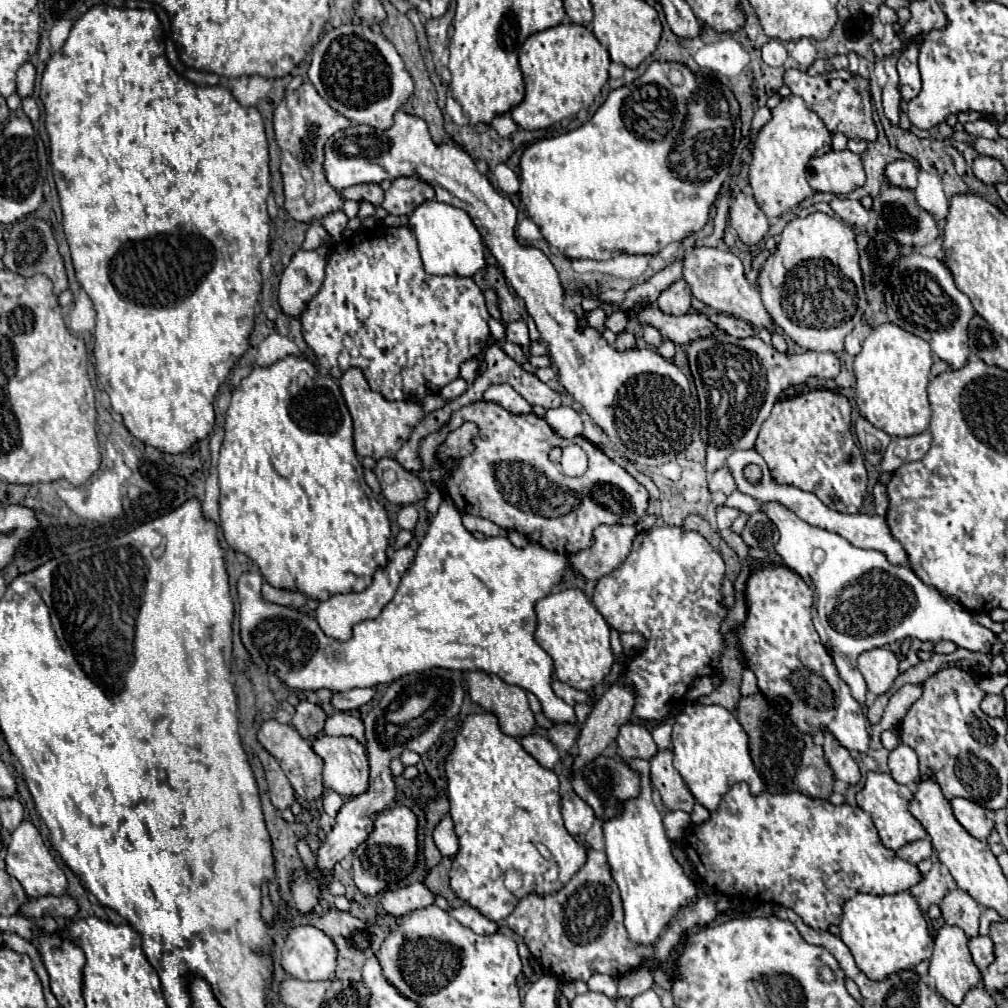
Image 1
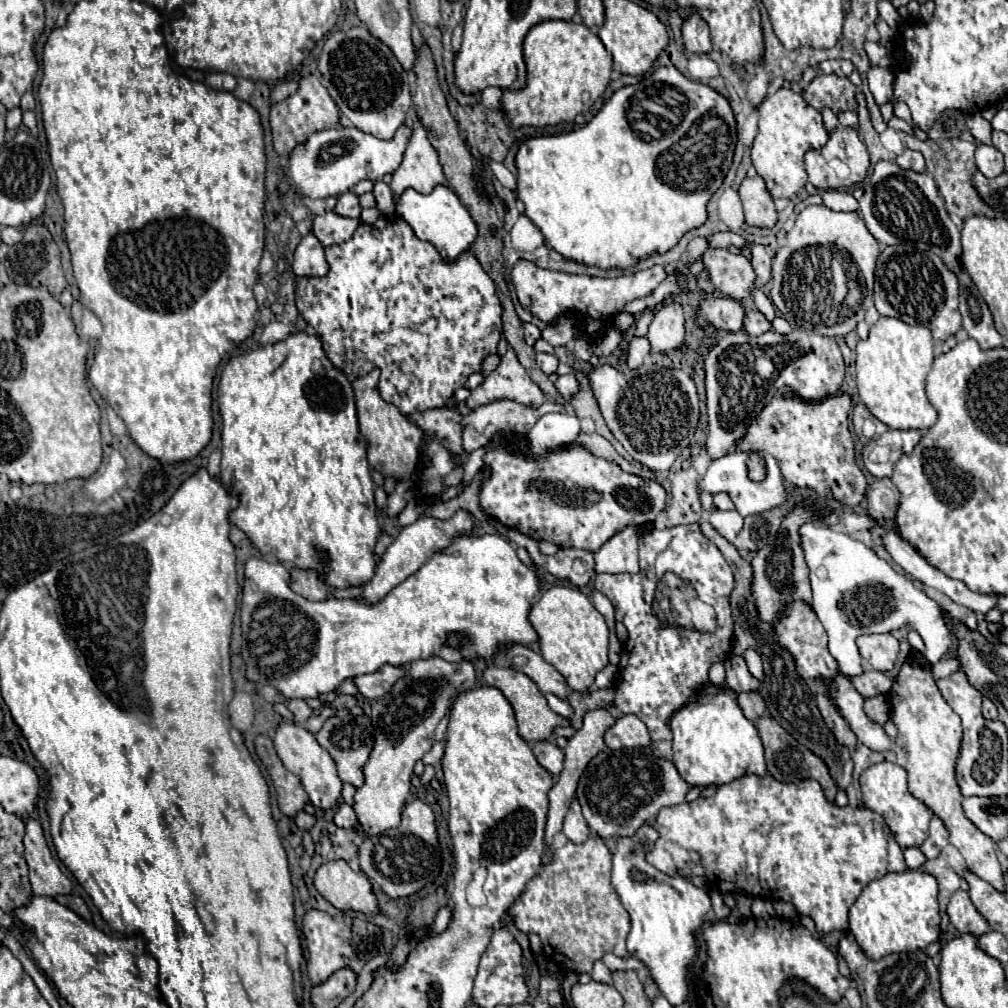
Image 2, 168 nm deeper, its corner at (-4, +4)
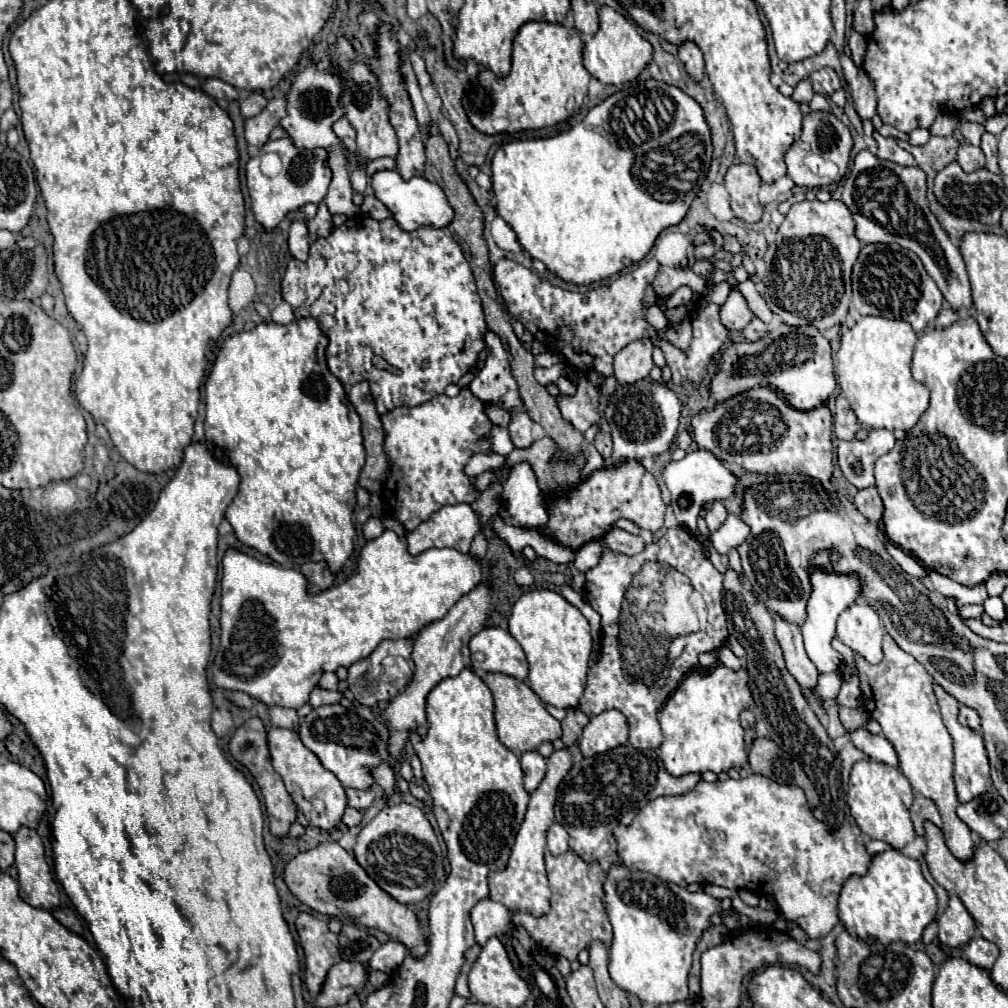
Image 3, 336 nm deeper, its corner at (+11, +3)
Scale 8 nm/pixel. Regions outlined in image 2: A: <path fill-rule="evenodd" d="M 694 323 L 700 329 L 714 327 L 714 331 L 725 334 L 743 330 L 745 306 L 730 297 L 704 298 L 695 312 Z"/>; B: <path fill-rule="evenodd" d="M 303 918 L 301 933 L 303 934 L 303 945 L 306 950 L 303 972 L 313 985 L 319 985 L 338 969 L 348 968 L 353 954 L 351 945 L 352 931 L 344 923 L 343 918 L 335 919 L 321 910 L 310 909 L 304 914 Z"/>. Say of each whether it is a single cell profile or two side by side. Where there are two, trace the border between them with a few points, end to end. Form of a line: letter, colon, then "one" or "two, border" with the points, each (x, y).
A: one
B: one

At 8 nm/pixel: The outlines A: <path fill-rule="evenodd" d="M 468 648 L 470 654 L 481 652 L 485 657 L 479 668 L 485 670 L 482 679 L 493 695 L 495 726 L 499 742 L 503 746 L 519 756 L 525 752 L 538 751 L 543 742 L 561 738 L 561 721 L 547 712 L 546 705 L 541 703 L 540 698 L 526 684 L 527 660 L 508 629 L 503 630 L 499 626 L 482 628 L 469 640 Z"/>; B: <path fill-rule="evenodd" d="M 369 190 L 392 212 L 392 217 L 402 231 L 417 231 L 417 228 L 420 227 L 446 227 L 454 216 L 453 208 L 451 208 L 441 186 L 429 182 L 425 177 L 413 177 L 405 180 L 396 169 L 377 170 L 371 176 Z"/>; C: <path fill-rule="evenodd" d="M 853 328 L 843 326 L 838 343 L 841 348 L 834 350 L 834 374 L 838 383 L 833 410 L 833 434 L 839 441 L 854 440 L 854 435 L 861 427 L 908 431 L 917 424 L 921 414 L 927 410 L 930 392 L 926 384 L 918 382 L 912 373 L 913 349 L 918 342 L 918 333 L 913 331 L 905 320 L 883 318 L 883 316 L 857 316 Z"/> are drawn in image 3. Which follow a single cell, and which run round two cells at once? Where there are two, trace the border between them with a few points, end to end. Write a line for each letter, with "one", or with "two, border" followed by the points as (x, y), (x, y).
A: two, border (484, 673), (489, 671), (505, 673), (525, 681)
B: one
C: two, border (838, 393), (848, 402), (856, 420), (861, 426)

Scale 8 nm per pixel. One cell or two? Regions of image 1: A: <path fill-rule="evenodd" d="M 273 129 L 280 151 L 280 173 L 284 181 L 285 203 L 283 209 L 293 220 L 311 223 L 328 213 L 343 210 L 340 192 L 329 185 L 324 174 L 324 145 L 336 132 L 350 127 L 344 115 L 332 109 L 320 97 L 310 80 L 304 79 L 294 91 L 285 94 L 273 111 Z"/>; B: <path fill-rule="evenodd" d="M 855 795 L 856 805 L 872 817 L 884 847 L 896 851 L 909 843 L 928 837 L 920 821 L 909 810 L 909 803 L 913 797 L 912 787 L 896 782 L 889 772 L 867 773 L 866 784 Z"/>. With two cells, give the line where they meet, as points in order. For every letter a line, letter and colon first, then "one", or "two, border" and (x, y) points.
A: one
B: one

